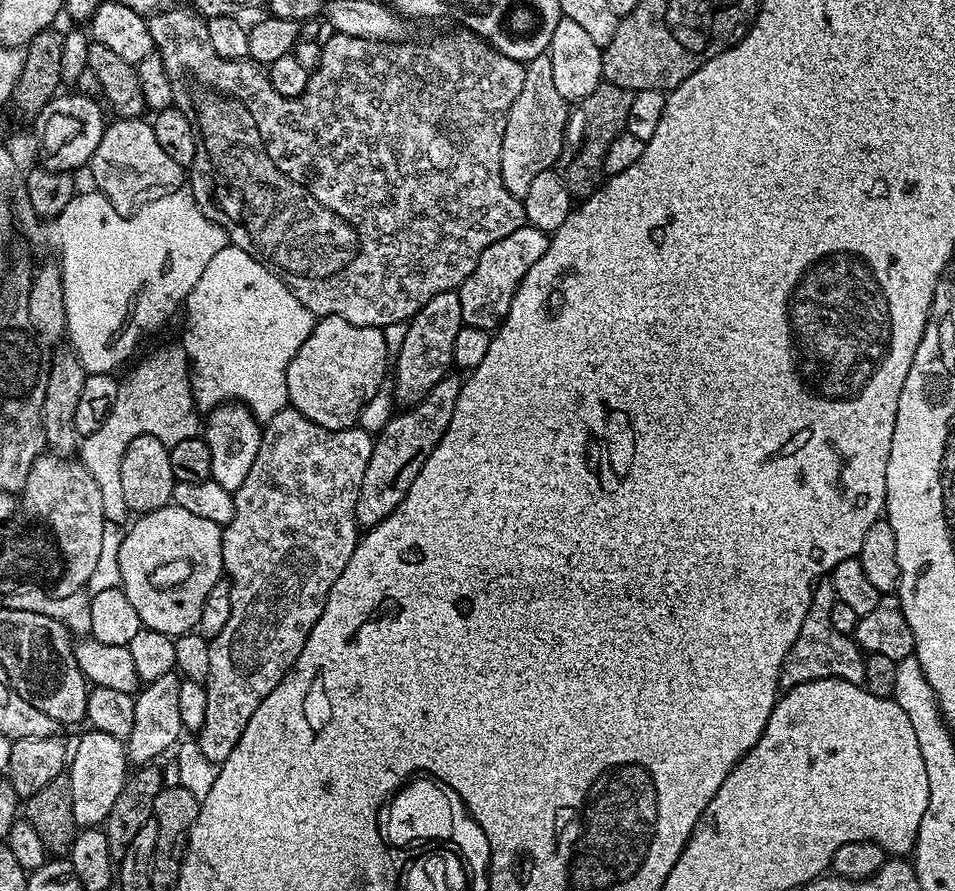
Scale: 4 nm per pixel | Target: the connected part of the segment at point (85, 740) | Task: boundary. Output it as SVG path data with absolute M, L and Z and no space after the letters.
M87 731L81 734L76 749L71 749L70 763L66 768L73 795L74 822L80 830L103 825L130 775L130 761L125 743L110 734Z

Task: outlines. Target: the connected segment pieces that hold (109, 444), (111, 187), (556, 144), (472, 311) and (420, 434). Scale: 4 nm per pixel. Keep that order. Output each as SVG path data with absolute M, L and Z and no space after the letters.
M183 343L162 345L161 348L154 349L137 368L129 370L128 377L118 383L118 398L114 398L114 406L106 422L102 422L102 426L98 426L94 434L83 437L78 444L78 459L86 466L86 470L90 470L90 478L98 482L98 491L102 493L104 518L109 525L123 524L124 526L130 520L126 502L118 498L120 467L122 458L126 454L126 446L130 446L130 442L134 442L134 438L139 436L153 436L158 438L158 442L171 446L178 442L186 442L186 438L194 438L201 428L202 416L192 397L192 373L188 370L188 355Z
M123 119L116 120L113 124L111 121L105 127L102 142L98 142L98 150L94 150L92 155L90 169L92 168L92 180L96 183L93 184L95 191L101 192L110 202L110 206L114 206L116 212L131 214L149 194L155 193L157 190L181 187L185 183L186 172L185 169L178 166L178 162L174 162L174 158L170 158L170 154L166 154L166 150L162 150L162 145L158 143L158 138L154 138L154 130L147 119Z
M547 53L527 61L521 93L507 116L502 142L502 178L508 190L521 200L537 174L553 169L564 145L568 125L569 101L562 98L554 83L553 62Z
M531 226L514 230L514 234L506 234L506 238L498 238L486 250L482 250L482 258L478 258L478 266L459 286L460 301L462 302L462 318L465 325L480 327L487 330L499 328L500 323L508 317L510 302L514 302L514 294L526 278L526 270L542 258L548 249L549 233Z
M456 374L445 376L438 386L434 386L434 390L430 390L430 394L426 394L426 398L411 405L410 410L397 411L375 437L356 503L356 522L361 529L367 530L381 524L399 506L402 498L406 498L410 482L418 478L418 470L422 470L426 458L430 458L434 446L438 446L442 434L446 434L450 418L454 418L461 383L461 377L456 377Z

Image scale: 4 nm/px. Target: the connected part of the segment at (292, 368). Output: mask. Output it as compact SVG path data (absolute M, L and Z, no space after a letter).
M322 316L313 323L310 338L306 338L306 342L302 342L302 346L298 346L298 354L294 354L294 358L290 358L290 366L286 370L286 390L288 391L288 402L291 407L298 409L303 416L310 418L310 422L314 422L318 426L322 426L326 430L346 430L347 428L357 427L360 419L360 411L366 406L366 402L370 402L370 398L374 398L374 394L378 394L378 390L385 387L384 375L390 372L390 353L386 346L386 338L383 331L379 328L371 328L370 326L354 326L350 322L346 322L346 318L338 318L337 316Z

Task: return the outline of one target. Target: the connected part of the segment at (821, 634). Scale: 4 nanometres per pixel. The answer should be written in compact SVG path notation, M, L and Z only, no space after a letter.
M817 583L812 593L810 610L806 614L806 622L802 622L802 630L798 630L798 638L794 646L790 646L790 654L786 654L784 665L780 671L780 687L787 690L802 682L814 682L818 678L838 678L855 684L864 683L865 653L852 636L838 634L830 623L830 610L836 604L836 591L831 583Z

